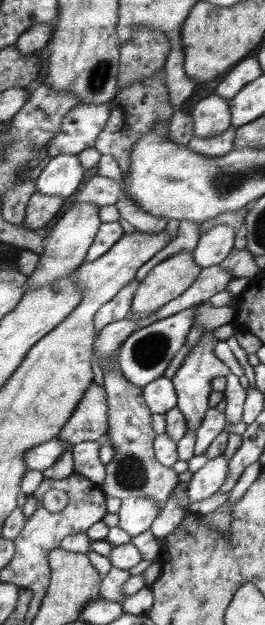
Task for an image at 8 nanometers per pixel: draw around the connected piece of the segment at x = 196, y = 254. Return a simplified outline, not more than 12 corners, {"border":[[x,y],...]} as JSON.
{"border":[[218,224],[192,250],[202,268],[219,265],[234,249],[236,231]]}

